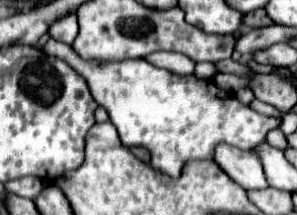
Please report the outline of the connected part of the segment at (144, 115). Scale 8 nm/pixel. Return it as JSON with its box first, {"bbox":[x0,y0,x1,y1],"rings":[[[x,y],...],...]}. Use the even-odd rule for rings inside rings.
{"bbox":[43,38,281,178],"rings":[[[53,38],[43,46],[43,52],[67,60],[67,64],[87,80],[95,102],[107,110],[121,142],[125,146],[147,148],[151,155],[150,165],[171,178],[179,178],[183,166],[191,160],[213,160],[217,144],[255,148],[265,140],[269,130],[281,124],[279,118],[263,116],[241,104],[233,94],[217,88],[213,80],[177,76],[143,58],[101,64],[101,68],[97,68],[97,64],[81,60],[69,44]]]}

